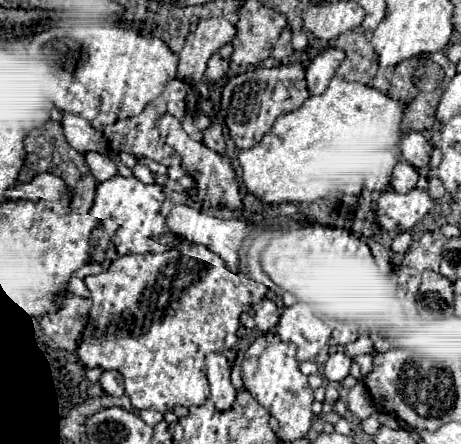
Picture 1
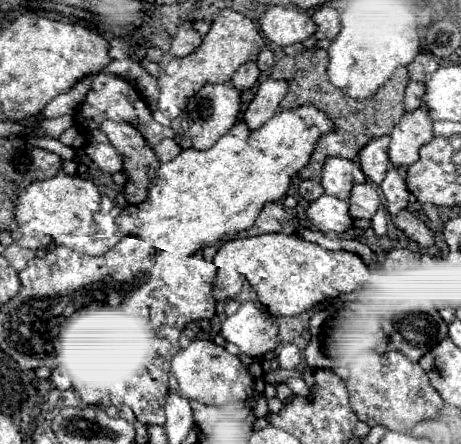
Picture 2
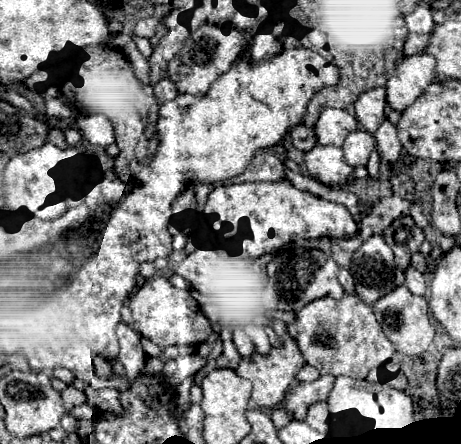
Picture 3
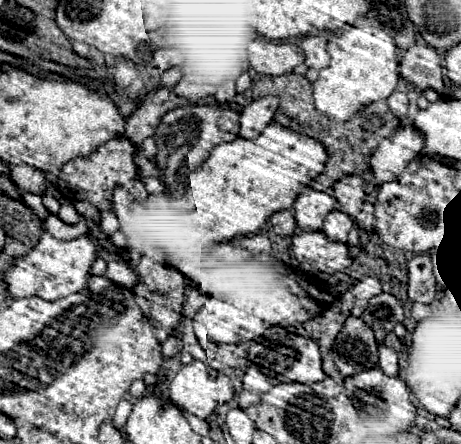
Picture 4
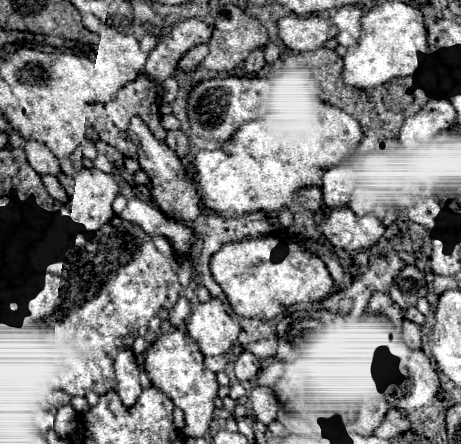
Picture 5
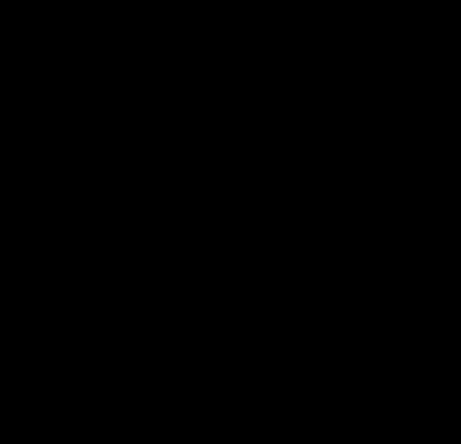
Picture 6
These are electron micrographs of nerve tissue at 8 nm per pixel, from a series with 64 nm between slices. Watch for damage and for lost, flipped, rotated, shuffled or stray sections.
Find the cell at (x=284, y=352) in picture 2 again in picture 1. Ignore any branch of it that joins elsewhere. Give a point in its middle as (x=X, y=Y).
(x=339, y=366)

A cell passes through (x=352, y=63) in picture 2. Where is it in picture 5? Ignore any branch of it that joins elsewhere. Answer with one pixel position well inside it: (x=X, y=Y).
(x=393, y=36)

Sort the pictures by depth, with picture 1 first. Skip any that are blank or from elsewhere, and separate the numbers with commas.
1, 5, 4, 3, 2

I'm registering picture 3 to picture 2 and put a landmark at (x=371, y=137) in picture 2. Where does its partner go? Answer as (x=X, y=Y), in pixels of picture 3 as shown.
(x=365, y=86)

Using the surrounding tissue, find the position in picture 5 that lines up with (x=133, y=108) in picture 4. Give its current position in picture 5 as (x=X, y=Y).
(x=150, y=45)

